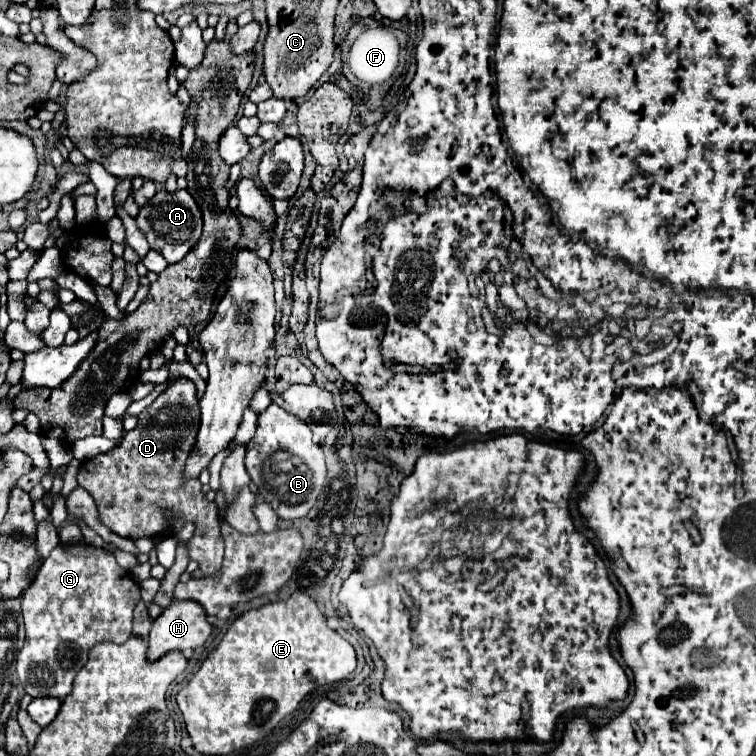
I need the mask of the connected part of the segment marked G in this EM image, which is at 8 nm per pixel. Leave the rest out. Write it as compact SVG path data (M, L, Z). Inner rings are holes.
M58 544L42 562L32 586L26 588L22 600L22 616L26 626L24 646L16 654L18 680L26 694L66 698L72 692L74 676L84 668L88 650L100 642L124 644L132 636L132 610L140 600L140 586L118 566L114 554L90 544Z

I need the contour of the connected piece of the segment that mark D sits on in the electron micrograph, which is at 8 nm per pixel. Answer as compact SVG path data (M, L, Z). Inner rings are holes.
M178 378L172 382L172 386L166 392L162 392L162 396L156 398L154 404L150 404L148 408L144 408L140 412L138 426L134 430L126 432L124 442L120 446L112 448L106 454L100 454L96 458L82 462L76 480L78 480L78 486L82 486L94 498L96 506L98 506L100 522L122 538L130 538L130 540L158 538L160 534L176 538L176 534L180 532L180 528L186 522L194 522L196 532L186 544L190 548L190 558L200 564L196 574L198 574L198 578L202 578L202 576L210 576L220 570L220 564L224 558L224 542L220 536L220 520L218 520L216 504L208 502L206 496L200 492L200 486L202 486L200 480L188 480L186 484L182 482L182 468L192 450L192 444L196 442L198 426L200 426L200 406L198 406L198 398L196 398L196 386L192 380ZM164 510L172 510L178 514L178 520L174 522L174 530L166 530L168 522L164 518Z

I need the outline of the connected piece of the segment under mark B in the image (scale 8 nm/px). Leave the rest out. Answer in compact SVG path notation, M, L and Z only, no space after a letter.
M270 404L258 416L256 434L248 442L246 470L252 482L258 486L258 494L272 504L282 520L304 518L324 490L326 480L324 454L312 440L310 428L302 420L282 410L278 404Z

